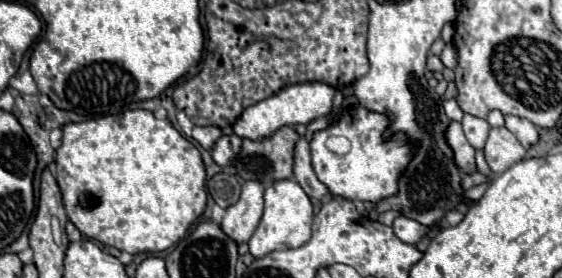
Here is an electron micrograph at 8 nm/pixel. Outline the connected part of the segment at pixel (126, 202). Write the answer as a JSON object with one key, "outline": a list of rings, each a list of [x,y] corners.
{"outline":[[[127,110],[127,112],[117,114],[117,116],[101,116],[101,118],[95,118],[95,120],[85,120],[85,122],[79,122],[79,124],[63,126],[63,144],[55,152],[55,166],[57,166],[57,184],[59,184],[61,194],[63,194],[63,204],[65,204],[67,216],[77,226],[77,230],[91,240],[97,240],[105,246],[115,246],[117,250],[125,250],[129,254],[163,252],[163,250],[171,248],[173,244],[177,244],[187,234],[191,224],[197,218],[201,218],[201,214],[207,206],[205,168],[203,168],[203,160],[201,160],[199,150],[189,140],[185,140],[173,128],[173,124],[169,120],[157,120],[153,116],[153,112],[149,112],[149,110]]]}

